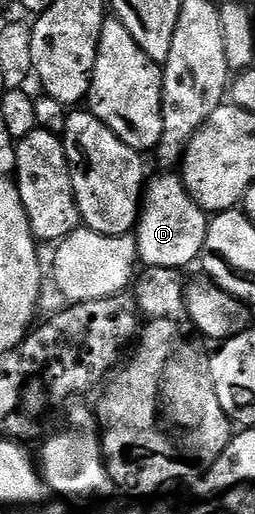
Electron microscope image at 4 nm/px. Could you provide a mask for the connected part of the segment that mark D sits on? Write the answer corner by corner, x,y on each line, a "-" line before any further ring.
161,174
165,175
158,179
150,178
143,192
143,202
135,228
137,253
145,267
185,269
188,263
196,264
204,252
210,216
205,207
193,198
180,174

